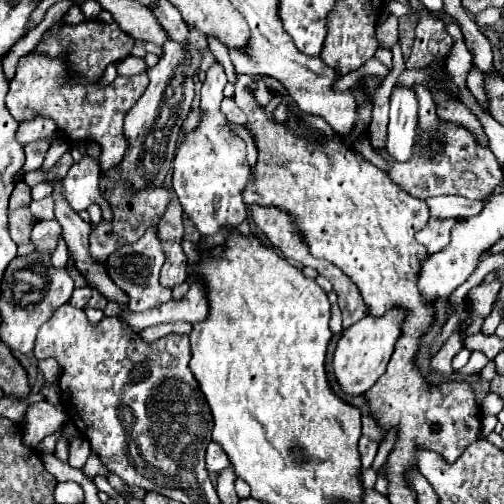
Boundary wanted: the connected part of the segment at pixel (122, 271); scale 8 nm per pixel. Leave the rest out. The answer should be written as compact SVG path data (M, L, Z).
M149 226L137 242L121 246L107 258L109 276L123 292L127 292L129 308L133 312L143 312L143 310L155 308L173 298L173 290L159 284L159 270L161 270L163 262L165 262L165 256L159 246L159 240L157 240L157 230L153 226Z

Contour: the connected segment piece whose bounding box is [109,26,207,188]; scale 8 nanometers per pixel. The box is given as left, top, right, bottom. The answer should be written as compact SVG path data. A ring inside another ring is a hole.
M191 26L189 36L191 44L179 44L177 40L171 40L171 36L167 36L167 44L163 44L163 54L159 62L147 70L151 80L147 90L125 116L125 132L131 144L121 162L123 172L109 170L109 174L115 178L129 180L135 188L163 186L163 180L175 158L179 128L193 102L193 76L199 70L203 50L207 50L205 36L199 36L199 32L195 32L195 28Z

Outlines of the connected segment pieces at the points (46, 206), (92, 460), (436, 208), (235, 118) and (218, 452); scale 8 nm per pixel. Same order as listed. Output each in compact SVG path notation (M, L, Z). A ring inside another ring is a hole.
M49 196L49 198L45 198L45 200L41 200L41 202L31 202L31 212L33 212L33 216L37 218L37 220L49 220L49 218L53 218L53 198Z
M91 452L91 454L89 454L89 458L87 458L87 462L85 462L85 466L83 466L81 470L83 470L83 472L89 476L89 478L95 478L97 474L107 478L107 476L111 474L111 472L107 472L107 470L103 468L103 462L101 462L101 460L97 460L95 452Z
M437 196L427 200L427 206L433 218L463 218L463 216L479 214L483 208L483 202L467 200L461 196Z
M223 98L223 102L221 102L221 112L223 112L223 116L225 116L229 122L239 124L239 126L245 124L245 114L237 108L237 104L235 104L233 98Z
M211 442L207 448L207 470L209 472L221 472L227 466L229 466L227 454L223 452L223 448L219 448L215 442Z

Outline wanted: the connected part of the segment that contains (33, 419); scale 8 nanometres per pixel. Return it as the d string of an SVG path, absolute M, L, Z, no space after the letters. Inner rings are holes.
M47 400L31 404L27 408L25 422L23 422L23 444L27 444L29 448L35 448L45 436L53 434L65 422L69 422L65 408L55 406Z

